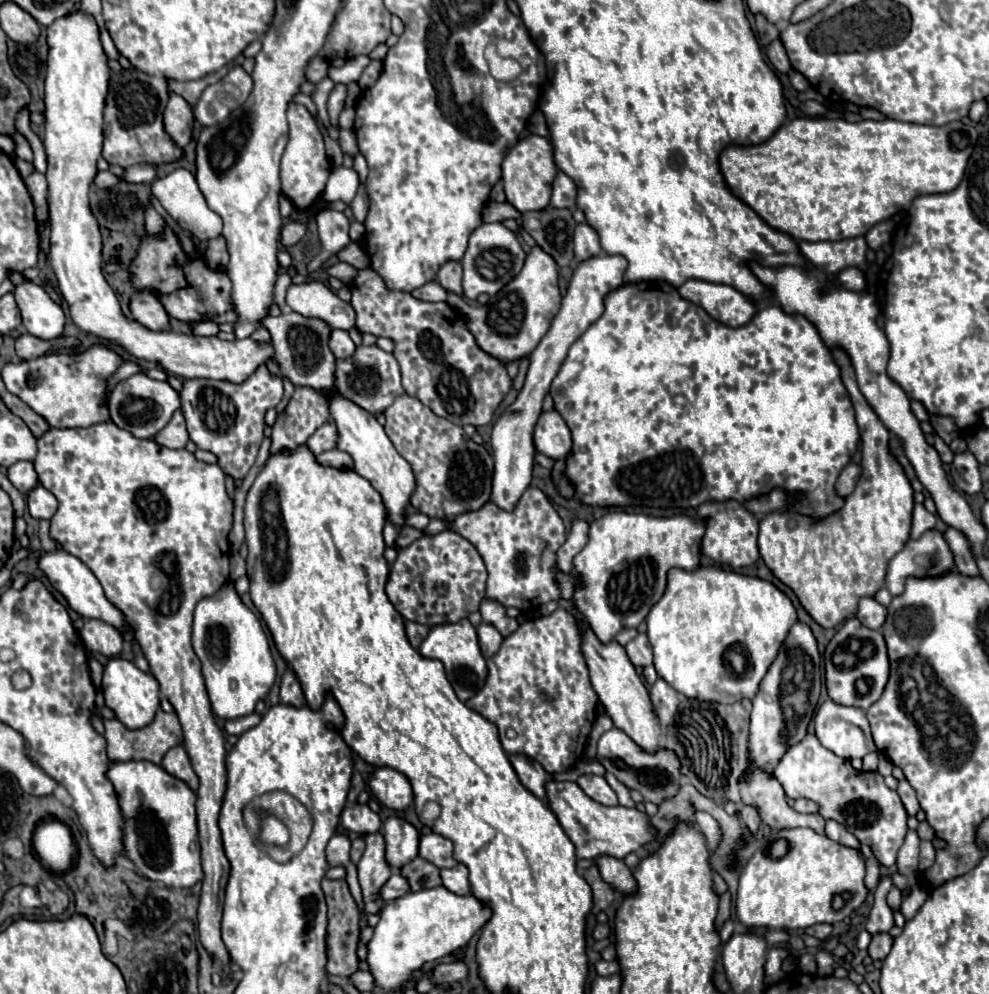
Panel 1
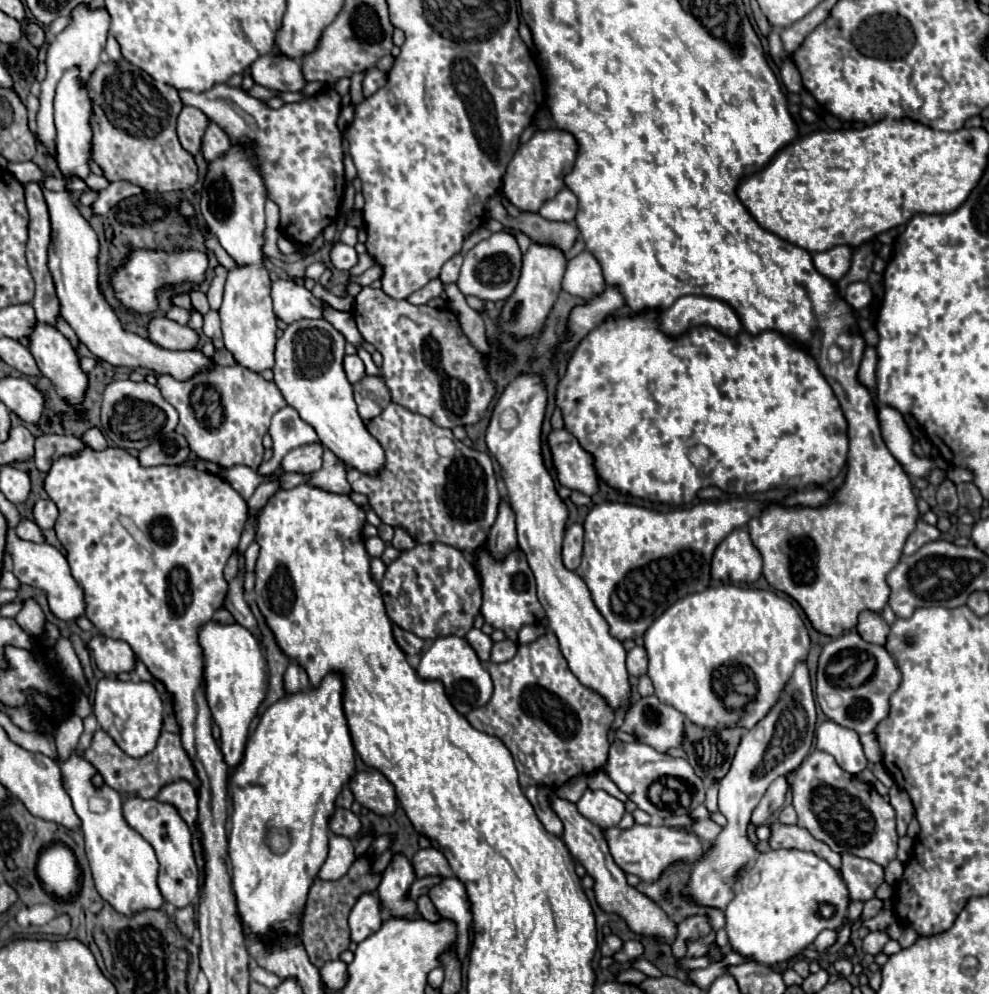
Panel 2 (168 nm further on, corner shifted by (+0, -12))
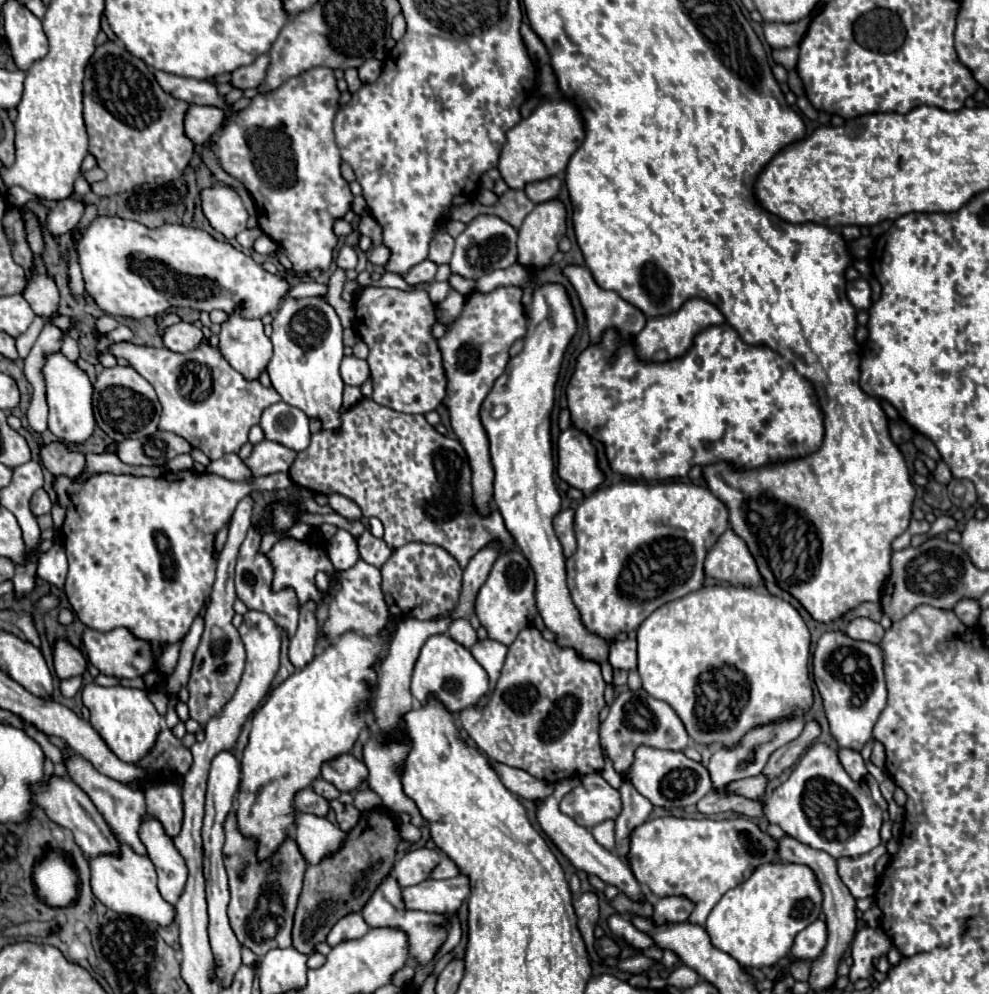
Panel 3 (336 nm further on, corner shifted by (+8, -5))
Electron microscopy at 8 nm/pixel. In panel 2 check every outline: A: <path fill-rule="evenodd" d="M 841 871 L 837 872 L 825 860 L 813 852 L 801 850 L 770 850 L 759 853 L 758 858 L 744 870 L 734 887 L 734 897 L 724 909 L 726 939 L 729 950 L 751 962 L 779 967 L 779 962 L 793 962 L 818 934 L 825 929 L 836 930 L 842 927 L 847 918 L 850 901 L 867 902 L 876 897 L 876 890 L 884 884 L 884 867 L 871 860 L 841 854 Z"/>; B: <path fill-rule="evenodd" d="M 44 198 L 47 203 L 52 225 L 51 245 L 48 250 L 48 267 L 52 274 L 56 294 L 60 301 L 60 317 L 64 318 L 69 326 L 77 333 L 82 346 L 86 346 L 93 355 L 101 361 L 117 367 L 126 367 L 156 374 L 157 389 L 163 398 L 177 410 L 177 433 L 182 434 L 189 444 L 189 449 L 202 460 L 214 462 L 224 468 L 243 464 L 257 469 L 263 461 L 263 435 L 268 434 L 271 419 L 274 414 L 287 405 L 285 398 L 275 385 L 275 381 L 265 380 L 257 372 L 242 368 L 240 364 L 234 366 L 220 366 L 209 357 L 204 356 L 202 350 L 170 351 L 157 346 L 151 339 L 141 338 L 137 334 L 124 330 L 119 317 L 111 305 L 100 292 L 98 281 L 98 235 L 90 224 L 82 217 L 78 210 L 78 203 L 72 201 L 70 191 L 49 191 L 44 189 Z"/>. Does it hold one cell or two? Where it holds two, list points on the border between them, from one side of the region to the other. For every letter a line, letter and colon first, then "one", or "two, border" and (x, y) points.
A: two, border (840, 872), (842, 880), (848, 889), (847, 893), (850, 900)
B: two, border (213, 362), (209, 367), (198, 371), (187, 379), (177, 379), (168, 373), (156, 375)

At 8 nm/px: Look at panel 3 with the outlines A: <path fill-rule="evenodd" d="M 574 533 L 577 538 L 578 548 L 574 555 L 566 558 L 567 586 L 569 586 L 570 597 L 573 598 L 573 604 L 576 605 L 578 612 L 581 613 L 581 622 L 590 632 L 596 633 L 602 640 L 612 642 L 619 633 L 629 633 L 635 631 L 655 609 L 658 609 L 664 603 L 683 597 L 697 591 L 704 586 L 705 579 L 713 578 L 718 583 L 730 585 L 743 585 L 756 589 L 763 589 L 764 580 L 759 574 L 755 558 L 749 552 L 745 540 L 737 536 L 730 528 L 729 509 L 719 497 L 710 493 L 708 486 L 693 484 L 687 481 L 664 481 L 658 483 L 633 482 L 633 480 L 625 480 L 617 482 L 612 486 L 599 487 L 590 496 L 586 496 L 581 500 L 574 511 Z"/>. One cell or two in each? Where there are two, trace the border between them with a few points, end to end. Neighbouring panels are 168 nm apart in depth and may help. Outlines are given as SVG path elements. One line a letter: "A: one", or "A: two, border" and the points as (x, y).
A: two, border (729, 528), (718, 537), (705, 555), (703, 572), (707, 576)

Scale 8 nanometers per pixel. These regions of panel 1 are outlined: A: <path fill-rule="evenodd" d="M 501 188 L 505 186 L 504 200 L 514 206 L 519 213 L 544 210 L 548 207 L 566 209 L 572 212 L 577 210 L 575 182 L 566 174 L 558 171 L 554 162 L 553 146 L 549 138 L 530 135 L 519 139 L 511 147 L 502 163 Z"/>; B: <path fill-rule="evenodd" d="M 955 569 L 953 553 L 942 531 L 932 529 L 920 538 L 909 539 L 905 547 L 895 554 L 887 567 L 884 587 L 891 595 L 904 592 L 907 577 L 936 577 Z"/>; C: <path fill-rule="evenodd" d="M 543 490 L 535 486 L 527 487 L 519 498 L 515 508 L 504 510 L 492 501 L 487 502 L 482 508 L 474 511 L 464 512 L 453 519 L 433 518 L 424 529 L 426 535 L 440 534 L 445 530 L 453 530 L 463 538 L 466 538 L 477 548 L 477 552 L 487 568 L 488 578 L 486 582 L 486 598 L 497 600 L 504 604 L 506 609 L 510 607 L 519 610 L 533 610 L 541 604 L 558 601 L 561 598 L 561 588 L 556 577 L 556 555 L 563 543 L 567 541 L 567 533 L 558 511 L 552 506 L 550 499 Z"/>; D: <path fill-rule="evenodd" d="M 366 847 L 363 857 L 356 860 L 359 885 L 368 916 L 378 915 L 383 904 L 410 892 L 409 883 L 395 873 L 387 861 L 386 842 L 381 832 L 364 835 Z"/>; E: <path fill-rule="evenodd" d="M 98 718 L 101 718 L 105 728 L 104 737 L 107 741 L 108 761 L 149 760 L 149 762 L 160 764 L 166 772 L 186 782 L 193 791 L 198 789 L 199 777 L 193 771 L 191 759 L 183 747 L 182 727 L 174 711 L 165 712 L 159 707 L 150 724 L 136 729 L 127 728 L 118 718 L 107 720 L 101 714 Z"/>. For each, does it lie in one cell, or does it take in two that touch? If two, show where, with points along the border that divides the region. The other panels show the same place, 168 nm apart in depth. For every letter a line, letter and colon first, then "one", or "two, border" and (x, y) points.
A: two, border (557, 170), (551, 183), (550, 206)
B: one
C: one
D: two, border (395, 873), (377, 890), (378, 898), (383, 903)
E: two, border (182, 743), (173, 745), (164, 754), (160, 765)

